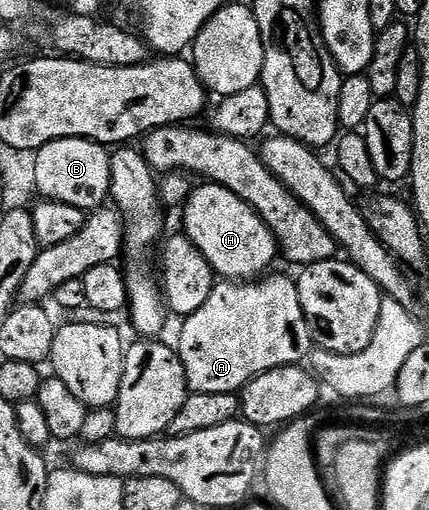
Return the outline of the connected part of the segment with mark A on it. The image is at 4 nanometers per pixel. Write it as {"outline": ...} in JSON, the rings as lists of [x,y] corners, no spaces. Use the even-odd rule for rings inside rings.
{"outline":[[[268,274],[251,282],[217,283],[210,298],[206,298],[200,309],[181,323],[184,325],[180,328],[178,351],[192,392],[239,393],[251,380],[258,378],[258,374],[266,374],[266,370],[300,364],[309,359],[314,341],[300,305],[295,279],[291,275],[272,275]]]}

